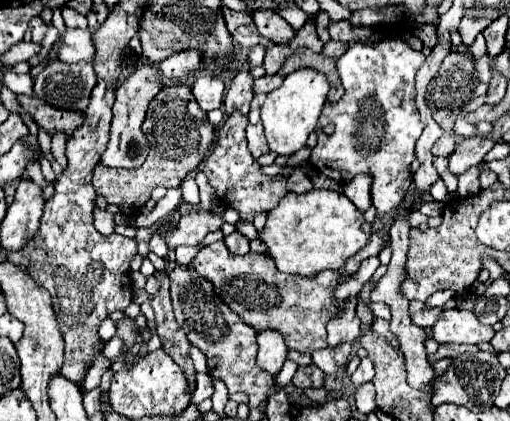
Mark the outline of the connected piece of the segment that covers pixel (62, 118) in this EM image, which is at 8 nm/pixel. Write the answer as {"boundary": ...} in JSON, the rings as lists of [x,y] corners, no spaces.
{"boundary":[[[17,94],[17,100],[21,104],[21,108],[33,118],[33,122],[43,128],[45,132],[49,132],[51,136],[55,132],[63,132],[67,138],[73,136],[73,132],[85,122],[85,112],[69,112],[69,110],[61,110],[55,106],[49,106],[47,102],[35,98],[35,96],[23,96]]]}

